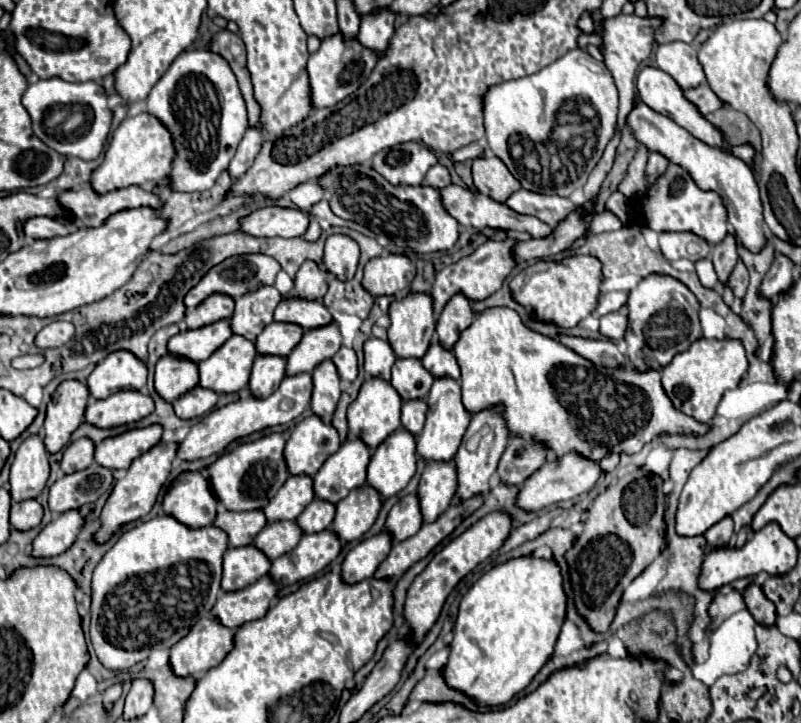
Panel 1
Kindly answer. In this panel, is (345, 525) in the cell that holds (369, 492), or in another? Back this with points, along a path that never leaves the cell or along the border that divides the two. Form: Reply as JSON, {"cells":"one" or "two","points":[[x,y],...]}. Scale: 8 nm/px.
{"cells":"one","points":[[373,506],[349,522]]}

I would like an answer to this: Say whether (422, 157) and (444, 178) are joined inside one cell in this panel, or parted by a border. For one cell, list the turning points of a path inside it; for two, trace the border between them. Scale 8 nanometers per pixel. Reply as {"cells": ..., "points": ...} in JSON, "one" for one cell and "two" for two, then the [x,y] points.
{"cells":"two","points":[[423,184],[425,176],[428,174],[428,171],[435,164],[438,164]]}

